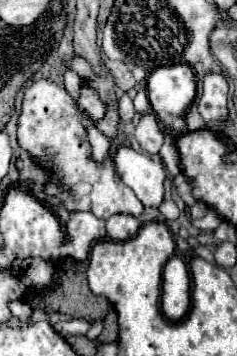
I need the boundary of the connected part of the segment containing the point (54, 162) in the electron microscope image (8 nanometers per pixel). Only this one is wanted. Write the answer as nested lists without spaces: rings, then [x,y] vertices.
[[[38,79],[24,87],[24,99],[18,117],[18,145],[38,167],[46,169],[50,175],[42,189],[44,197],[38,197],[48,209],[64,207],[70,213],[90,211],[98,219],[108,219],[116,213],[128,213],[134,217],[142,215],[144,207],[120,181],[110,155],[106,155],[102,163],[92,159],[92,147],[82,117],[88,117],[96,125],[104,119],[106,111],[106,103],[86,81],[80,83],[80,93],[76,99],[50,79]]]

